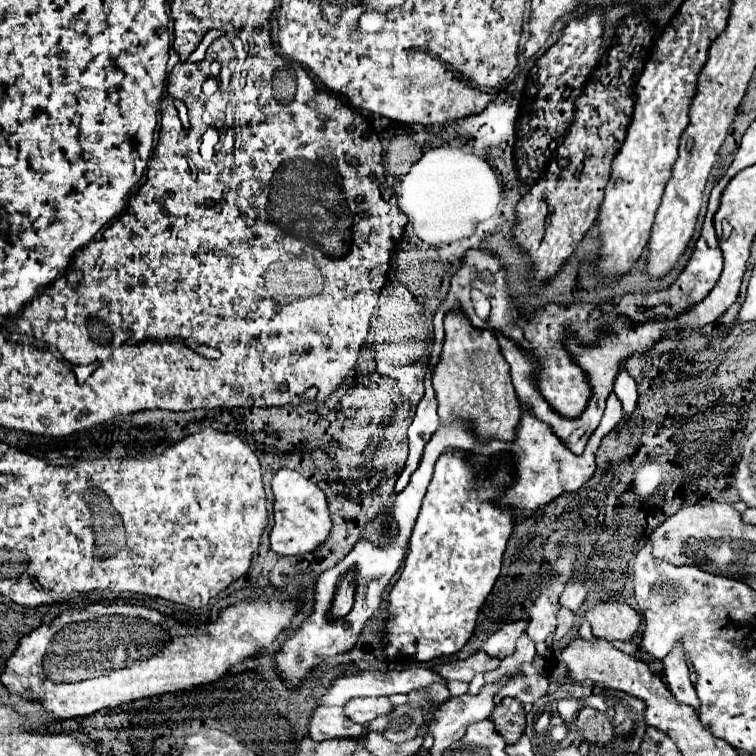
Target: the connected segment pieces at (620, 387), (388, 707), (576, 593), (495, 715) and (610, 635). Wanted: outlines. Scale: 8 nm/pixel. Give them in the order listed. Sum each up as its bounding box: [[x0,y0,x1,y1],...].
[[614,369,638,421],[344,697,394,723],[560,581,586,613],[492,697,526,745],[586,601,642,641]]

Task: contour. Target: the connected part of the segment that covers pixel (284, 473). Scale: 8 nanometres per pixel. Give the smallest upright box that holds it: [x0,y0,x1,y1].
[270,469,332,557]

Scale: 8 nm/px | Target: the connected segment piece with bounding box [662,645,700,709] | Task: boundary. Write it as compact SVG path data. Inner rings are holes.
M676 645L672 649L672 653L662 659L664 663L664 675L666 675L666 683L668 683L668 689L674 697L678 697L680 703L688 703L690 707L698 709L700 707L700 701L696 697L696 691L694 691L694 685L690 683L688 675L688 665L686 665L686 655L682 651L680 645Z

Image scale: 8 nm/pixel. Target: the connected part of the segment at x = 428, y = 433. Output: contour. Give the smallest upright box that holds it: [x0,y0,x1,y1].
[394,403,438,493]

